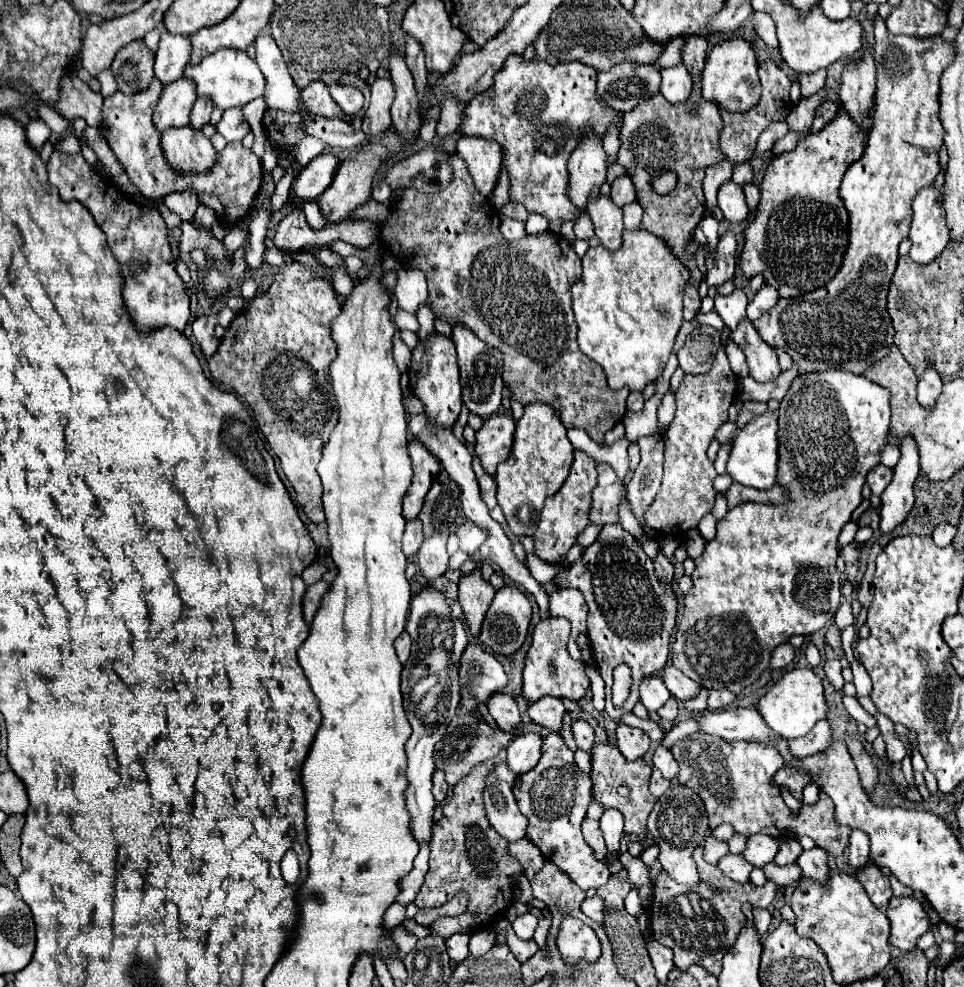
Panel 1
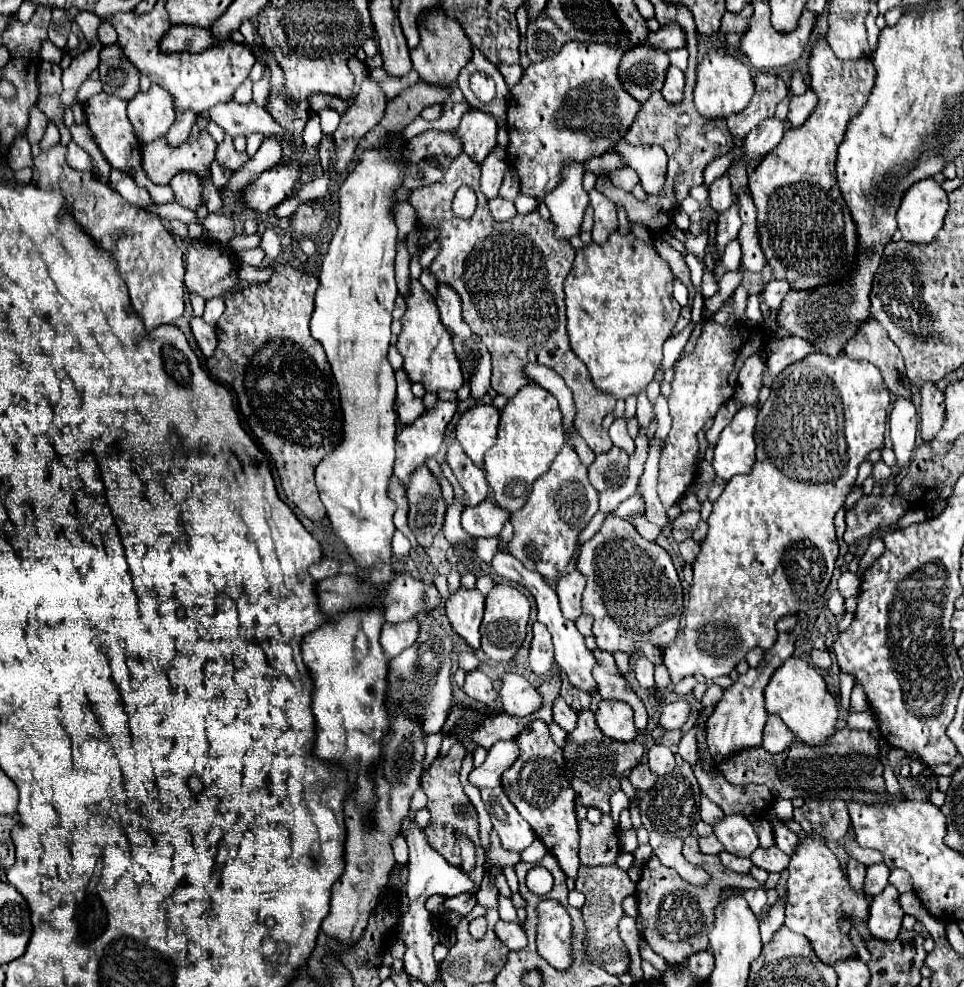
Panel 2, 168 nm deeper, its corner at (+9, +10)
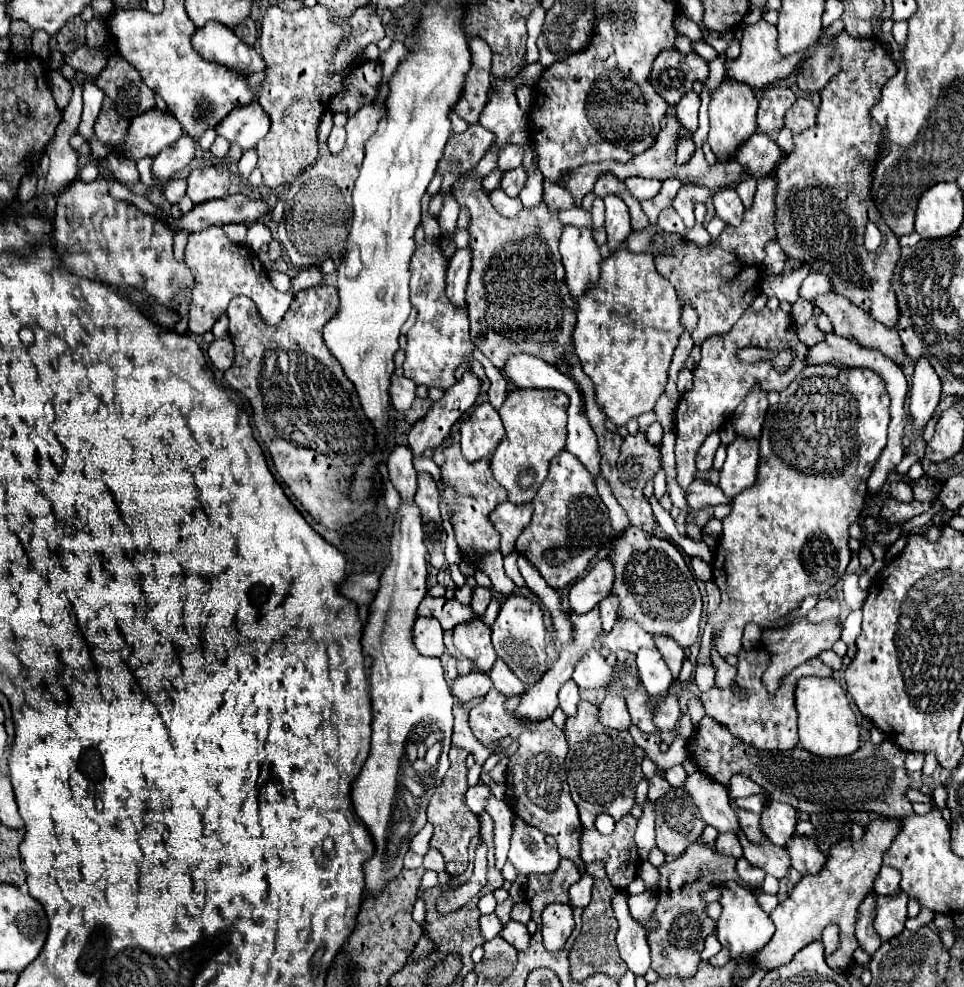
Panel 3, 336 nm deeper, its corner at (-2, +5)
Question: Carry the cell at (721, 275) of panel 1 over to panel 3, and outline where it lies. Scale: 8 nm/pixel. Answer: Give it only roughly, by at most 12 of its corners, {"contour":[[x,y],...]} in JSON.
{"contour":[[746,177],[736,191],[748,209],[754,199],[756,179]]}

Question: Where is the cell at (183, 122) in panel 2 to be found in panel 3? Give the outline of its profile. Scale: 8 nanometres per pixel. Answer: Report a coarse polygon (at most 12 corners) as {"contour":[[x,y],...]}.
{"contour":[[182,135],[152,163],[154,177],[164,181],[190,165],[196,141]]}

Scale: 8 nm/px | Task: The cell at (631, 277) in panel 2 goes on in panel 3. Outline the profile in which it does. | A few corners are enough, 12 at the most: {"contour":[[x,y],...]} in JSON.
{"contour":[[618,249],[572,339],[618,427],[654,409],[682,303],[652,253]]}

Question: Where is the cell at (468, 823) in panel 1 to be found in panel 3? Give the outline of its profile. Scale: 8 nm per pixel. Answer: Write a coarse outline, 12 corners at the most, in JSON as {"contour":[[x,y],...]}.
{"contour":[[450,749],[428,803],[430,845],[450,875],[464,873],[480,819],[468,811],[468,751]]}

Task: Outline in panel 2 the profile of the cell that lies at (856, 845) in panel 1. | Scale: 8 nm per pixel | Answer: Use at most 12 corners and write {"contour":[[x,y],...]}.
{"contour":[[849,860],[847,876],[857,894],[863,892],[865,866]]}

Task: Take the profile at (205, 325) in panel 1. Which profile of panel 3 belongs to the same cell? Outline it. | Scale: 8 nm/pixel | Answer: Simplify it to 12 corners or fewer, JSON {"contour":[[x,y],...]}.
{"contour":[[214,339],[208,355],[216,369],[226,371],[234,363],[230,339]]}

